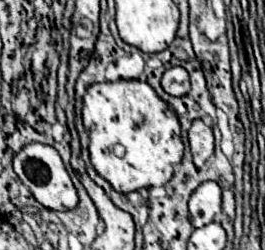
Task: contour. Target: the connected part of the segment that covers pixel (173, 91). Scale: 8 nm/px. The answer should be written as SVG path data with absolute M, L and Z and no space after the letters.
M171 67L163 73L161 87L173 97L183 97L189 91L189 75L183 67Z

